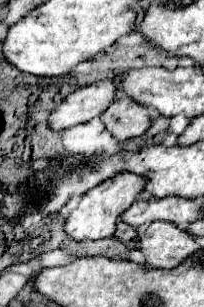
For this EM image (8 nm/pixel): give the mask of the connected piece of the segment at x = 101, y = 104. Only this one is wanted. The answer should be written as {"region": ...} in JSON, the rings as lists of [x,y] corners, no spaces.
{"region":[[[111,79],[91,83],[67,95],[49,115],[49,127],[53,131],[63,131],[93,117],[99,117],[115,99],[123,97]]]}

